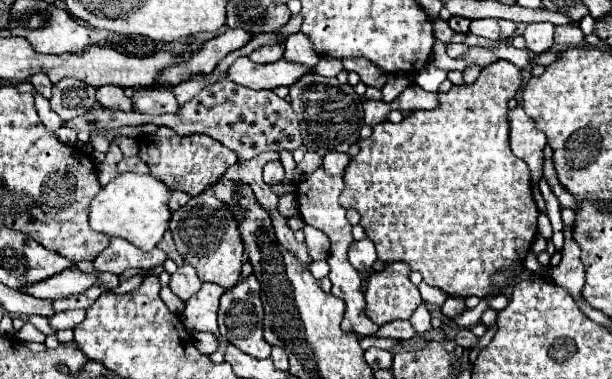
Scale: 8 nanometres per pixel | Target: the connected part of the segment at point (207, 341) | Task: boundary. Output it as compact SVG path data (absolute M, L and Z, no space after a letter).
M198 332L198 334L194 334L194 344L196 344L196 348L200 352L206 352L206 354L212 354L218 348L218 340L210 332Z

